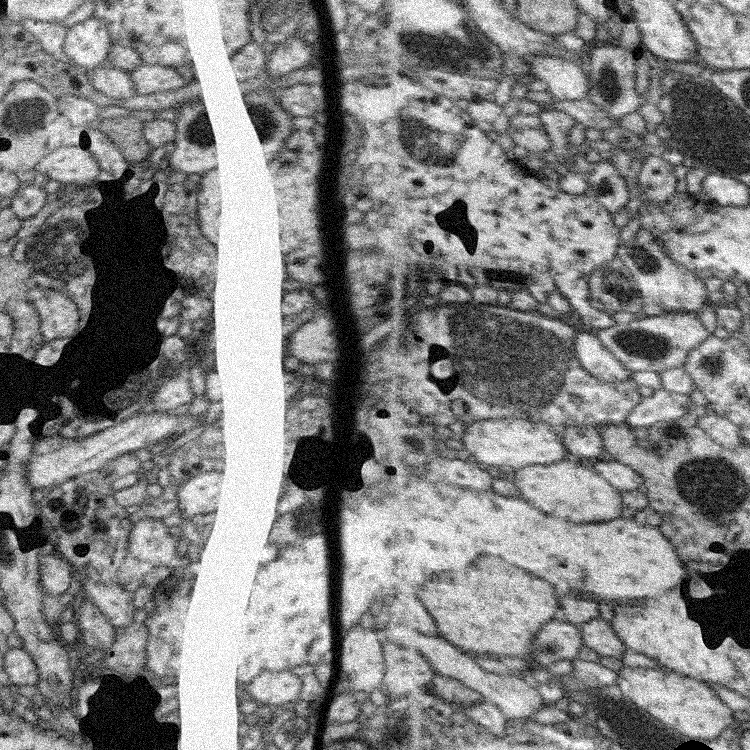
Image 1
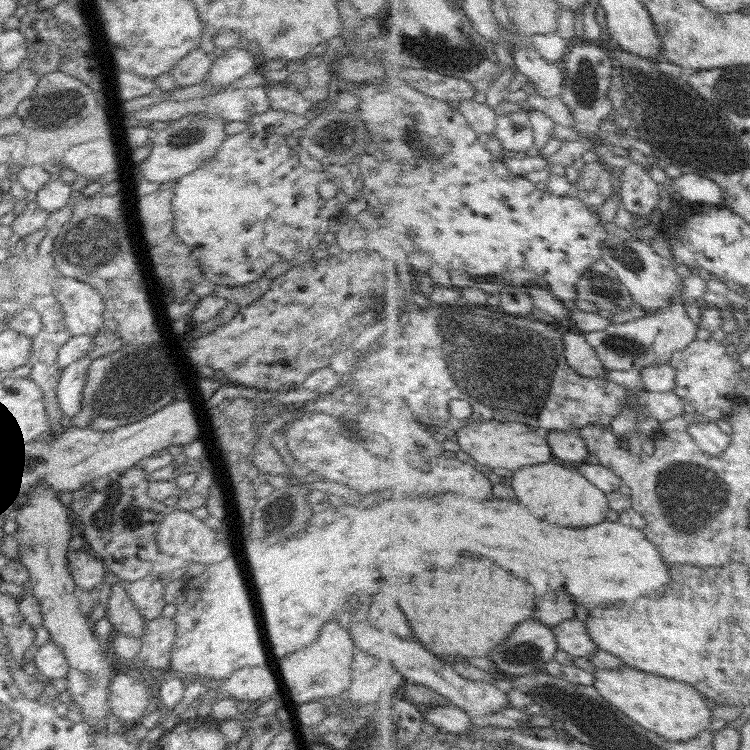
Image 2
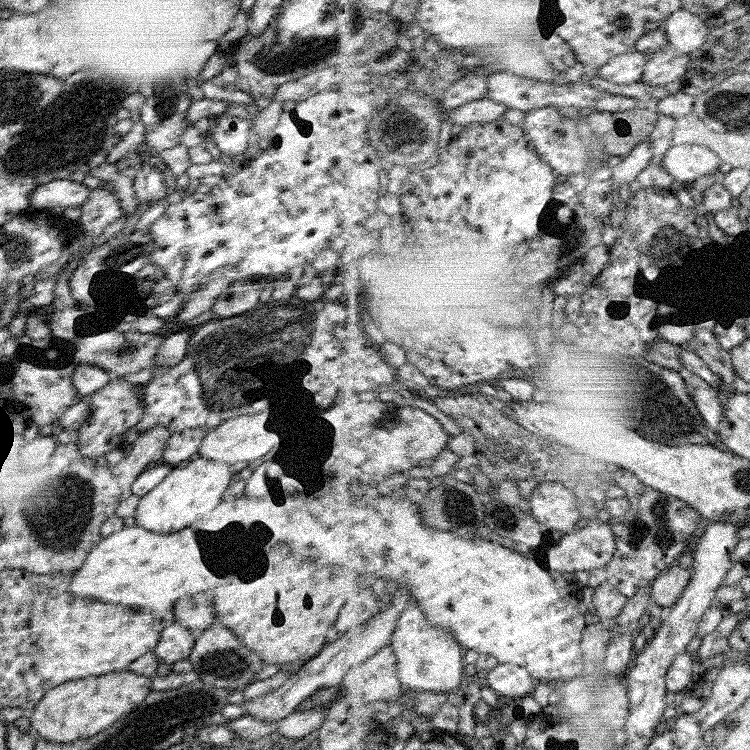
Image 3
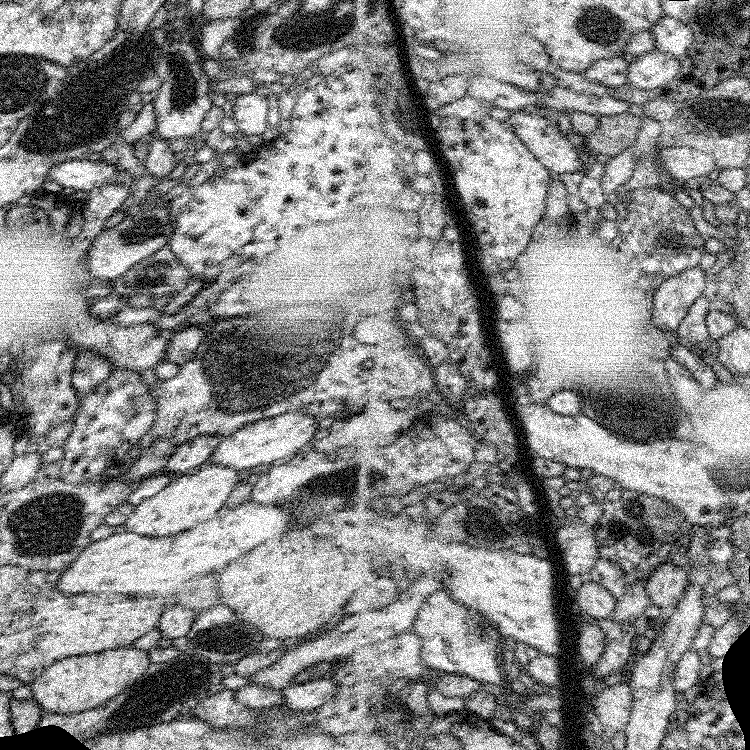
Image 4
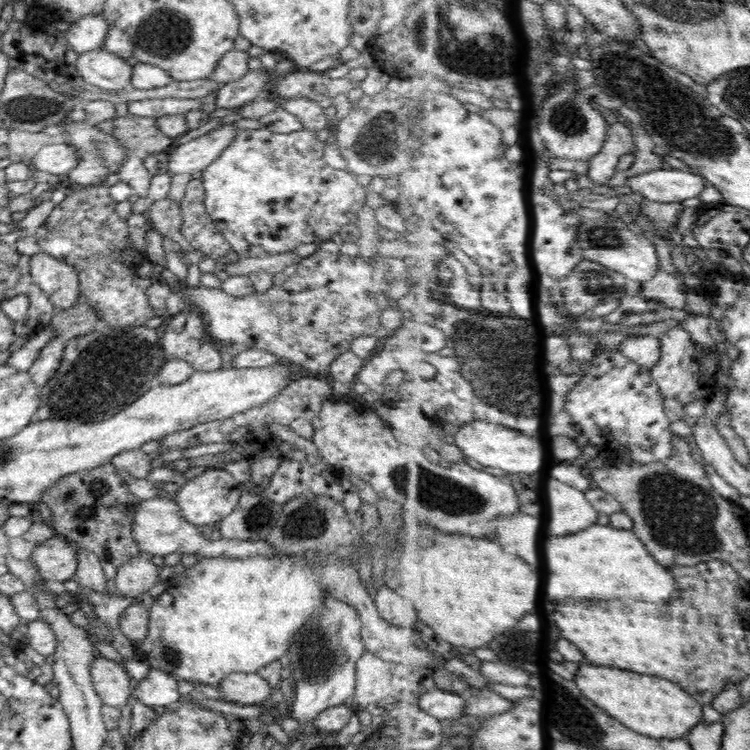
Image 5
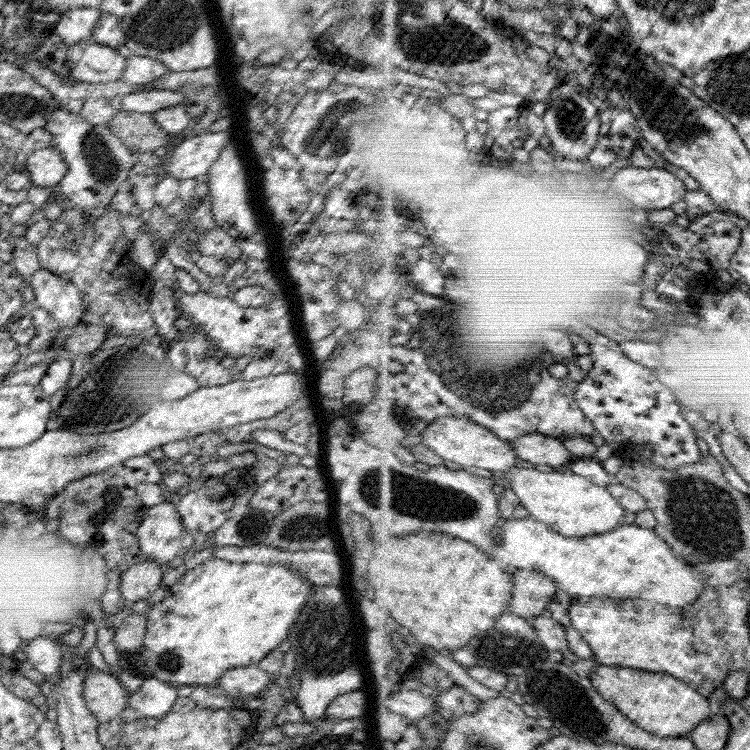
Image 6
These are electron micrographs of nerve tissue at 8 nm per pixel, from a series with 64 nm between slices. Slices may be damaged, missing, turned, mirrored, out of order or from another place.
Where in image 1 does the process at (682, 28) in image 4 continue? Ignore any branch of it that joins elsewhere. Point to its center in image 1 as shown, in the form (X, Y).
(88, 45)

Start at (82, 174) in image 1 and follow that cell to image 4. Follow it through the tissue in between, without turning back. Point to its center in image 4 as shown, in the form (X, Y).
(686, 164)

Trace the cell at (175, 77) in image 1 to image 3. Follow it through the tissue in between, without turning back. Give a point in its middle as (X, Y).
(627, 69)

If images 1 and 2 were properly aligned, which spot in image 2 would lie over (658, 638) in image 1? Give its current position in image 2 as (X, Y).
(636, 640)

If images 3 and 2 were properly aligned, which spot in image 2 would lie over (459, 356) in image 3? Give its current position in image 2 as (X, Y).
(265, 355)

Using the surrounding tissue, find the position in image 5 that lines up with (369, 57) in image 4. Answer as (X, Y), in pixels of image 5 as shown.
(421, 89)

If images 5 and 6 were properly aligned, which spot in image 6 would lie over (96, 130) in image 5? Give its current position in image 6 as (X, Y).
(95, 131)

